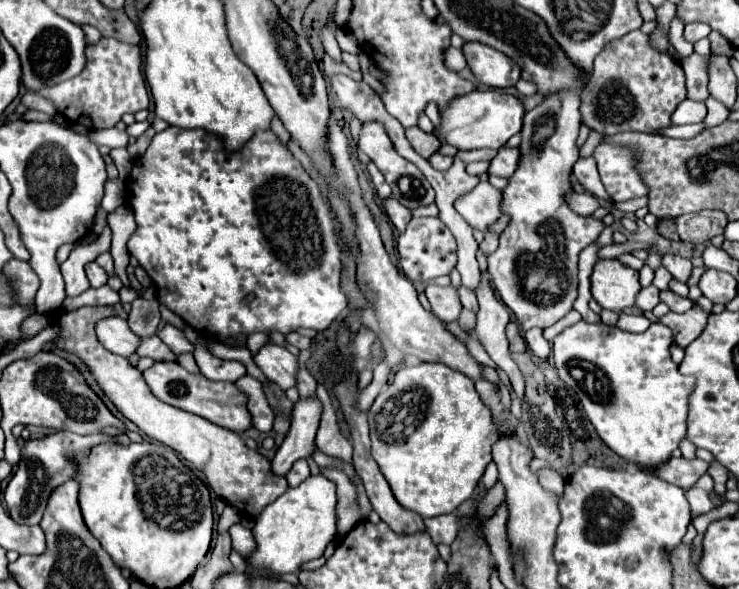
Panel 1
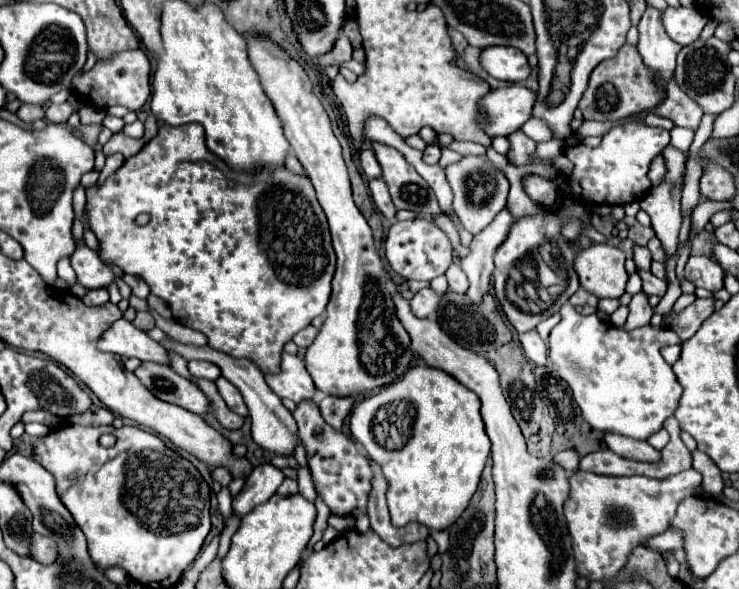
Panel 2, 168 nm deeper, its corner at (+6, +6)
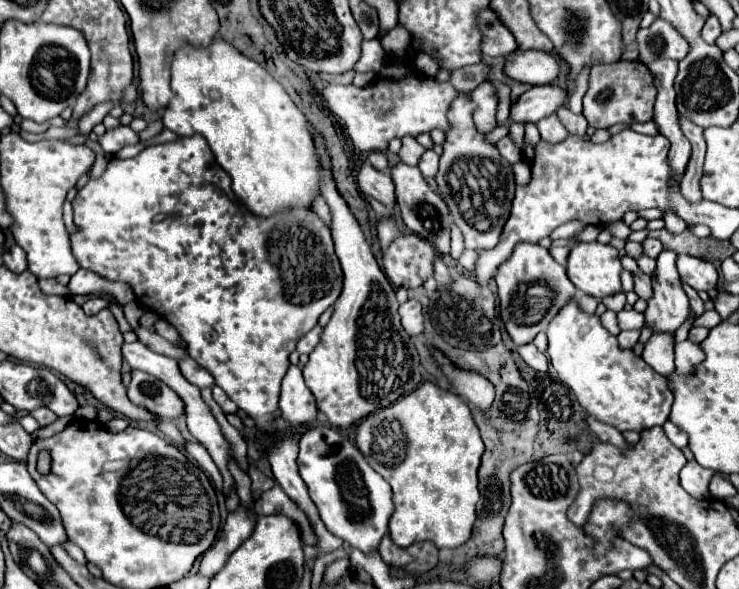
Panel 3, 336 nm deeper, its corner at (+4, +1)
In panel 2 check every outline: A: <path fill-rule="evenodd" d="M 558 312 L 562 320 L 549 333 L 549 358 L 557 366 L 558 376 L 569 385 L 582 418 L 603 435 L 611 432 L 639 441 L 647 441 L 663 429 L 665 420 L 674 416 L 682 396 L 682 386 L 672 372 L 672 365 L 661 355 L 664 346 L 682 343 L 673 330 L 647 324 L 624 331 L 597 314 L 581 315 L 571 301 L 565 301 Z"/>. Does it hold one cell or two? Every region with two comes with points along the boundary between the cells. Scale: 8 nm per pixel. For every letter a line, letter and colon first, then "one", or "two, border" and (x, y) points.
A: one

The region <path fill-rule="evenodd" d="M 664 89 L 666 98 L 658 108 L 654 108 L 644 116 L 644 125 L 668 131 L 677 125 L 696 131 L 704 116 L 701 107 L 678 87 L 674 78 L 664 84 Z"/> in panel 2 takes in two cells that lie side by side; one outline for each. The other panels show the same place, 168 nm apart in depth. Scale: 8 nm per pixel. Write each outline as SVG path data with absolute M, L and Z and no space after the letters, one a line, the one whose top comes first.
M674 78L664 84L664 89L666 98L661 105L658 105L658 108L654 108L650 113L670 118L677 126L696 131L704 116L701 107L695 103L695 100L690 99L690 96L686 95L681 87L678 87Z
M648 112L647 115L644 116L644 125L651 127L660 127L664 128L664 130L671 131L676 125L673 120L670 118L665 118L664 116L658 116L655 113Z

